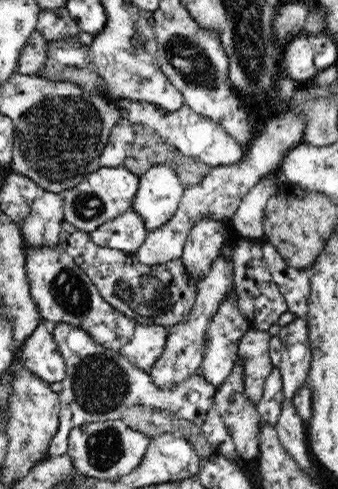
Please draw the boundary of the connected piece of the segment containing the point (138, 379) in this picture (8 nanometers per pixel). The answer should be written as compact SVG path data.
M68 323L57 324L53 327L53 340L61 352L66 364L66 375L62 379L63 389L59 392L59 401L61 404L61 411L59 413L59 429L55 433L55 437L49 443L49 451L47 457L55 457L58 455L65 455L69 449L69 431L77 425L83 423L116 420L122 419L124 411L132 405L145 405L160 409L169 414L175 414L178 418L187 419L194 424L201 427L207 441L211 443L213 454L221 455L229 458L234 458L241 464L240 457L237 455L235 448L231 444L228 431L225 427L225 422L221 419L219 412L215 409L215 387L211 385L203 376L189 377L185 381L178 383L175 387L167 391L157 388L155 382L149 378L147 372L143 369L137 368L131 361L128 361L123 355L111 349L107 349L93 341L93 338L80 327L69 325Z

